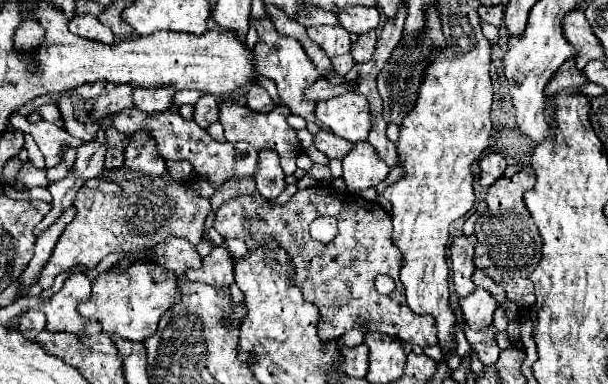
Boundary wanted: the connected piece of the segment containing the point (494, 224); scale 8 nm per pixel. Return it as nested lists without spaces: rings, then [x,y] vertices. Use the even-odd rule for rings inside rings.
[[[524,167],[514,177],[502,177],[494,185],[490,185],[486,193],[488,211],[478,217],[474,235],[478,239],[476,243],[476,269],[482,269],[490,279],[494,279],[504,291],[506,297],[518,307],[518,313],[522,309],[534,307],[534,287],[530,281],[530,273],[534,271],[534,265],[542,257],[542,237],[538,233],[538,227],[532,221],[530,211],[524,205],[524,193],[534,187],[534,171],[532,167]]]

